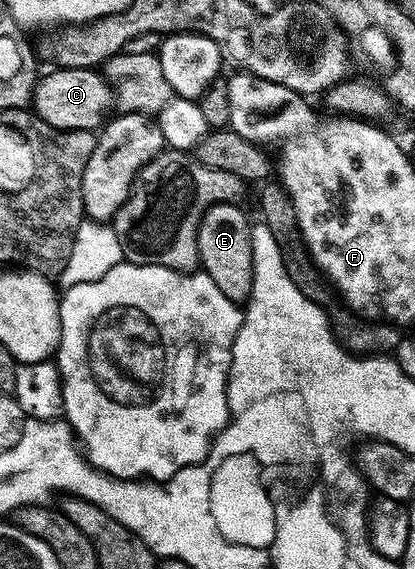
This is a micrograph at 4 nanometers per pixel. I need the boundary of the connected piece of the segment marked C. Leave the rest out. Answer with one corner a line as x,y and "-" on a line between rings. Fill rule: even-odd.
56,67
53,73
39,78
33,96
34,112
55,129
86,129
96,131
113,116
116,91
103,72
96,69

